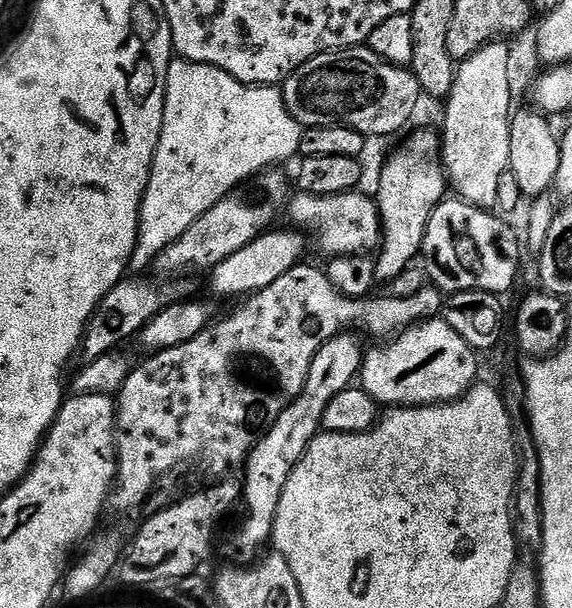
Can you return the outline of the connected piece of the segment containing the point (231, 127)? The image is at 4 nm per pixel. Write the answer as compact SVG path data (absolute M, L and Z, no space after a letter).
M181 57L175 58L170 64L168 77L166 78L166 104L164 105L164 117L162 118L162 132L160 133L158 148L154 154L154 164L152 165L152 173L148 181L148 189L144 193L142 212L140 213L140 225L138 226L138 240L136 241L134 255L130 258L129 270L134 273L145 272L142 270L146 266L150 267L166 246L170 246L173 242L176 242L184 231L198 217L206 213L208 209L212 209L220 200L227 198L233 192L230 190L237 183L242 183L245 179L252 178L253 175L255 177L261 176L267 169L273 168L275 165L282 165L285 159L290 159L293 155L297 156L299 154L298 146L302 140L303 130L302 124L294 120L292 113L288 113L284 97L277 86L251 87L248 83L236 81L227 71L221 71L218 67L213 67L207 63L193 63Z

